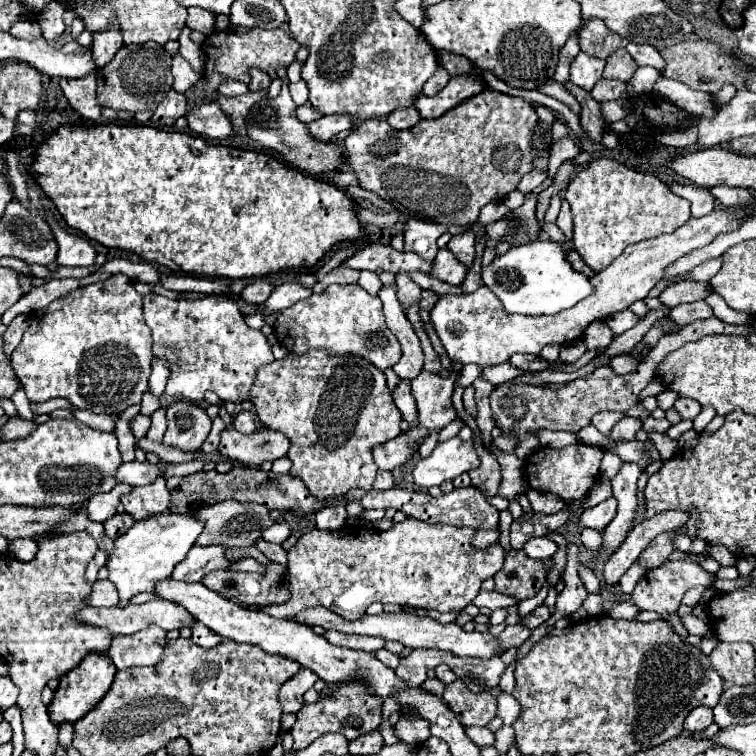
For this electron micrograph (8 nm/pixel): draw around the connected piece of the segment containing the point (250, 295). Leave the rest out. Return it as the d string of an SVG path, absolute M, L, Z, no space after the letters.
M256 279L254 283L246 285L244 291L240 293L240 299L246 303L264 303L268 295L272 293L272 283L268 279Z

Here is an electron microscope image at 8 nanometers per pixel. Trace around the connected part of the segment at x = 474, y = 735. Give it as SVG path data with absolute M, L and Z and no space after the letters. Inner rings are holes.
M466 727L466 733L478 747L494 743L494 733L488 727Z

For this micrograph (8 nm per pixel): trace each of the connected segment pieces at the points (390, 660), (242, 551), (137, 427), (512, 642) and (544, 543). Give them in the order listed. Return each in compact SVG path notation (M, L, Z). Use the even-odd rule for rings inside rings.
M380 649L380 651L376 651L376 657L386 665L386 667L392 667L392 669L396 669L398 665L400 665L400 655L394 655L394 653L390 653L390 651L386 651L386 649Z
M252 545L252 547L232 547L232 549L228 549L228 559L240 561L240 559L246 559L246 557L254 557L258 563L266 563L266 561L268 561L268 559L260 553L260 549L258 549L256 545Z
M138 415L132 419L132 431L134 431L134 437L136 439L142 439L146 435L150 427L150 417L144 417L144 415Z
M520 623L514 625L514 627L506 627L506 629L498 635L500 647L504 647L504 651L510 649L510 647L520 647L528 637L530 637L530 629L522 627Z
M532 537L524 543L524 553L532 559L546 559L558 551L558 545L548 537Z

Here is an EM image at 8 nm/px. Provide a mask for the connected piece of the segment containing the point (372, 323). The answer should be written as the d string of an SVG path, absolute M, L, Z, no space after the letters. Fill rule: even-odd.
M356 283L330 285L320 295L310 295L300 303L276 315L274 335L282 347L294 355L304 355L310 349L326 349L328 355L360 355L380 371L394 367L400 359L400 343L384 323L382 303L378 297L368 295Z

